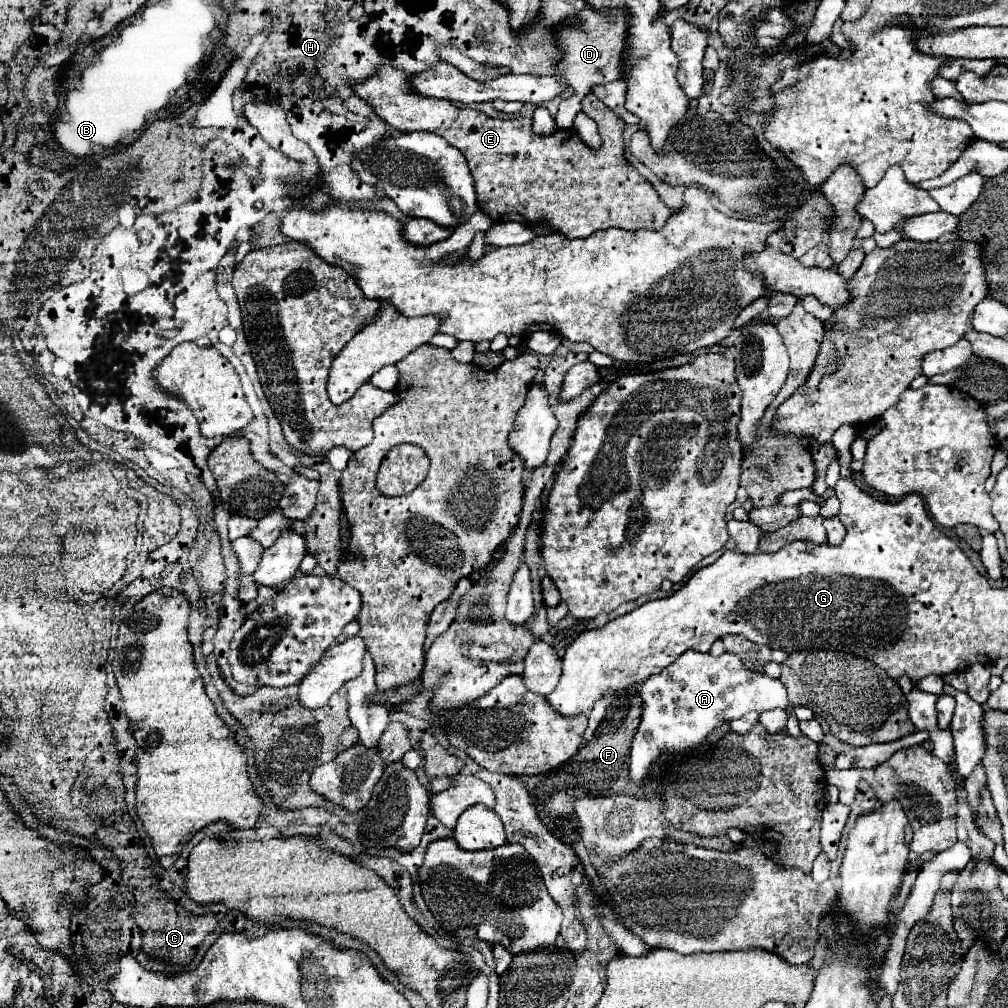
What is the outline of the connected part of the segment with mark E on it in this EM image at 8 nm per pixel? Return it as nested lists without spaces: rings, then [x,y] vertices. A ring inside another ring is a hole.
[[[379,66],[371,78],[351,84],[351,88],[361,100],[365,100],[375,110],[379,118],[383,118],[395,128],[395,134],[423,130],[423,132],[437,134],[445,138],[451,146],[455,146],[469,164],[479,210],[483,210],[495,222],[517,220],[521,224],[537,224],[545,220],[551,224],[555,232],[561,232],[567,238],[587,238],[595,230],[605,230],[611,226],[619,226],[623,230],[641,230],[641,228],[659,230],[667,222],[671,208],[667,208],[657,196],[657,192],[651,188],[651,184],[643,180],[637,174],[637,170],[625,162],[623,158],[625,126],[621,126],[617,118],[613,118],[613,114],[605,110],[605,104],[601,104],[601,114],[593,114],[599,116],[595,120],[599,120],[599,134],[603,138],[603,148],[589,150],[581,142],[575,130],[557,130],[555,134],[549,136],[537,136],[531,130],[529,118],[503,118],[503,120],[489,118],[483,112],[471,108],[459,108],[453,102],[415,96],[407,84],[409,84],[407,72],[393,66]]]

